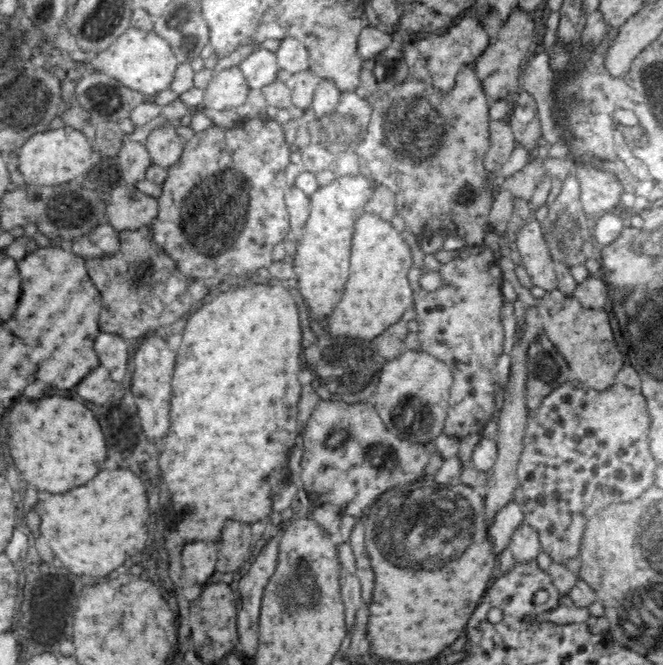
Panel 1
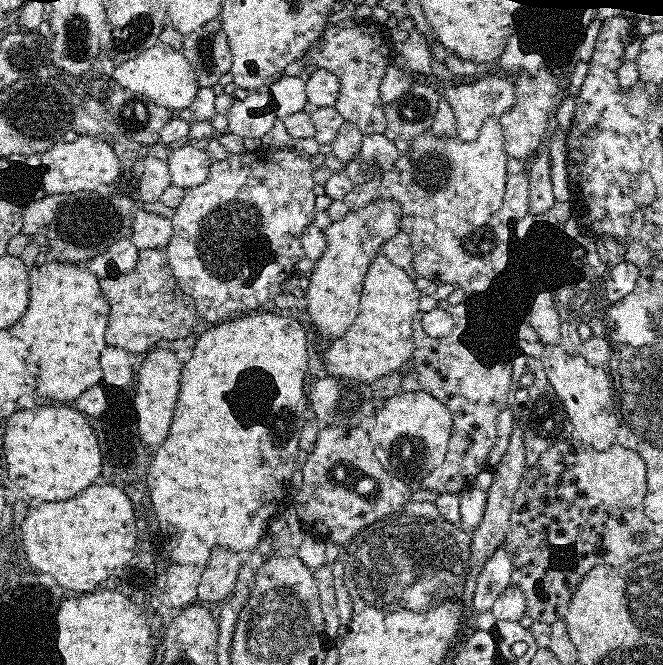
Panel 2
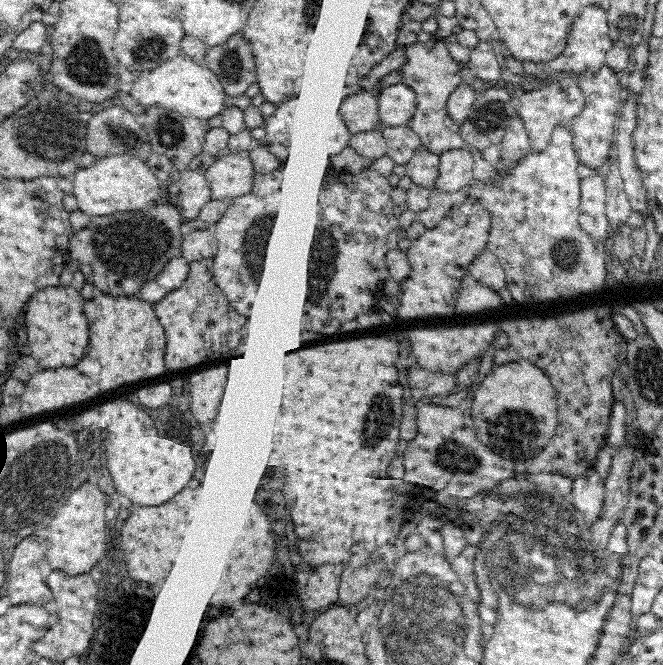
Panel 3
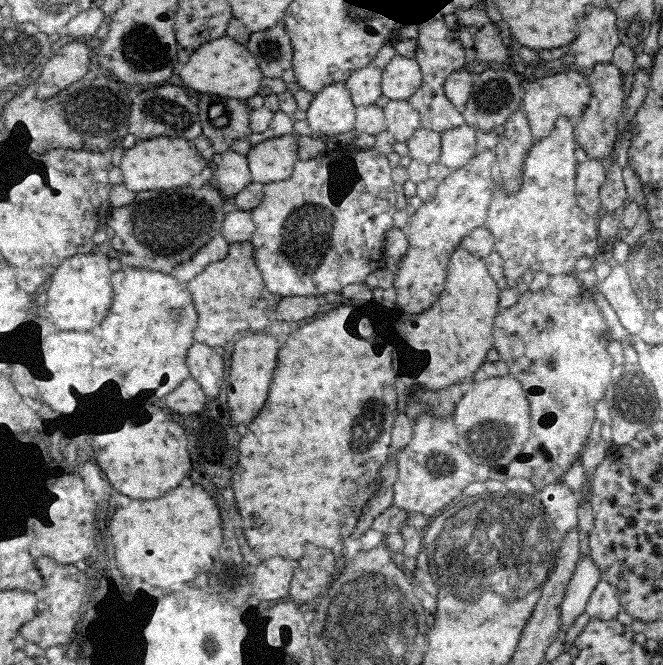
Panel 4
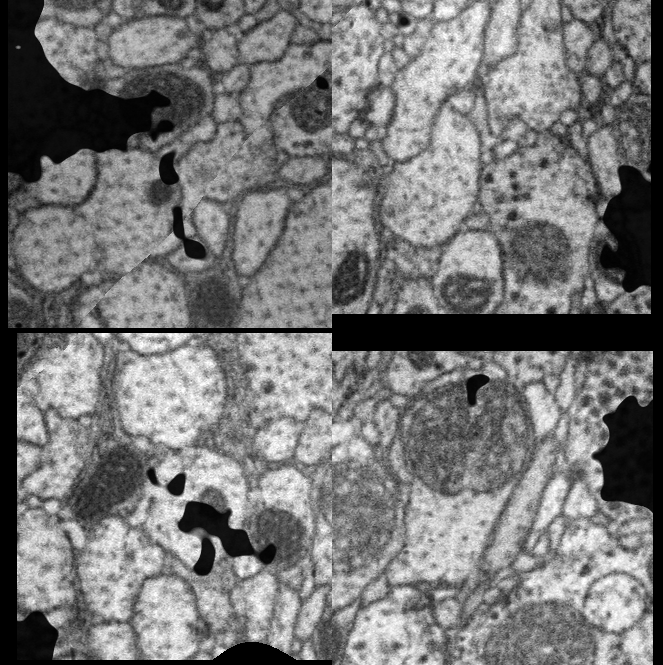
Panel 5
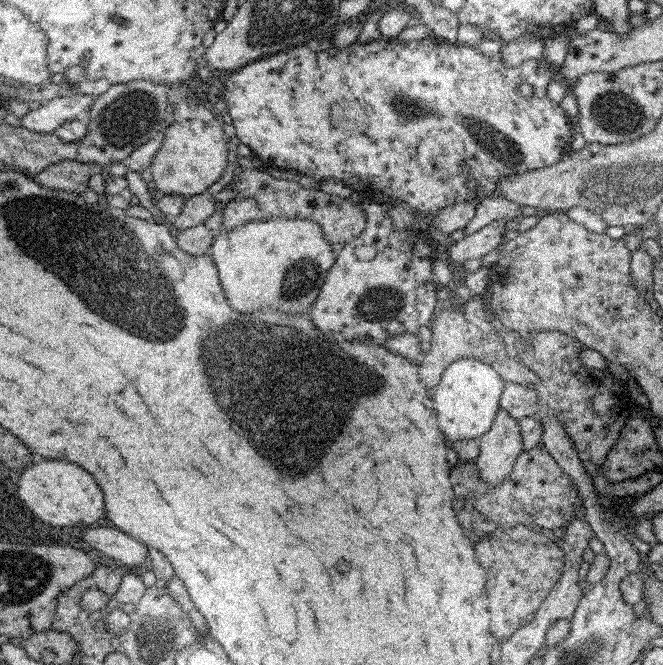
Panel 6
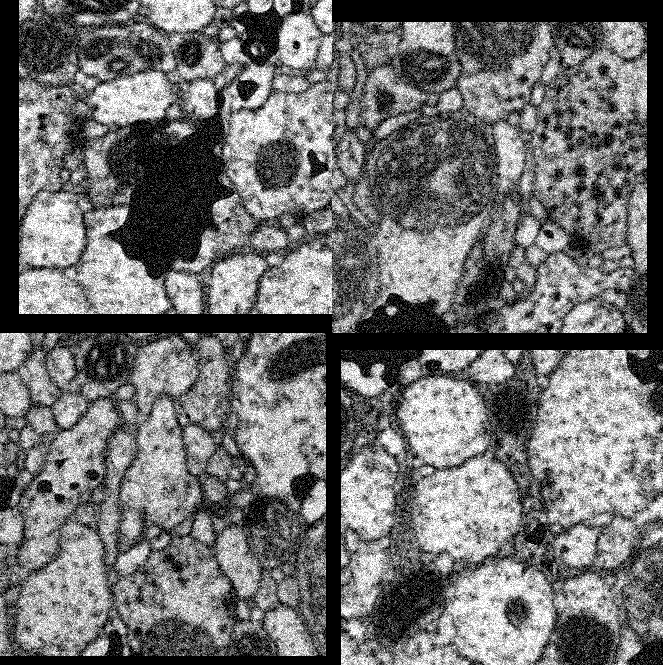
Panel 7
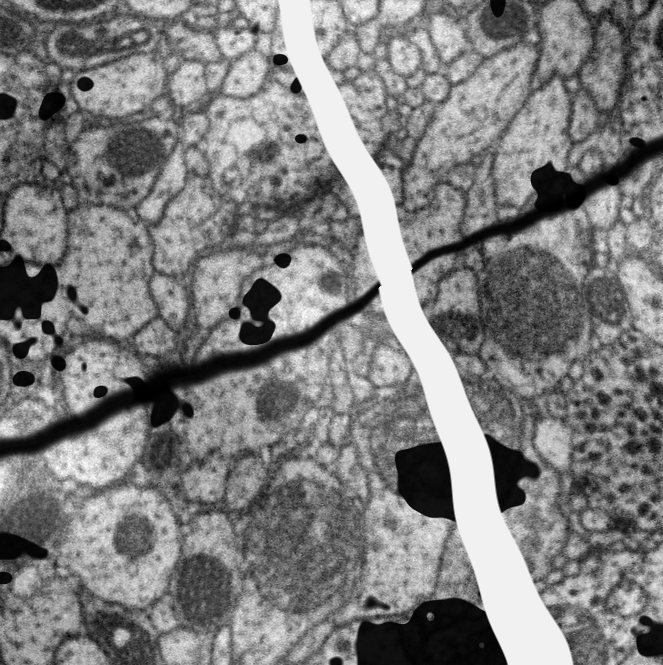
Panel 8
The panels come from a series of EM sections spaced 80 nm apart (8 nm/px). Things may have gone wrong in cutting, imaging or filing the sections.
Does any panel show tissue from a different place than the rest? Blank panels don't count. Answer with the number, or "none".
6

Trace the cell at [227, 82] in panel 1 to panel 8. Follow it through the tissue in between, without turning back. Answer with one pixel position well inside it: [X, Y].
[323, 22]

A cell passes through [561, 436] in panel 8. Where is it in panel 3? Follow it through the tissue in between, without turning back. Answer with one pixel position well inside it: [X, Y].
[589, 492]

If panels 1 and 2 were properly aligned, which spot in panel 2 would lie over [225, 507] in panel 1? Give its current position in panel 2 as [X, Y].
[211, 531]

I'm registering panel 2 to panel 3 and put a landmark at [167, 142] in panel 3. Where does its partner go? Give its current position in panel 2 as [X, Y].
[138, 126]

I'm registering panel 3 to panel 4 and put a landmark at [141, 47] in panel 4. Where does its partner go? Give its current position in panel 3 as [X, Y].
[83, 66]

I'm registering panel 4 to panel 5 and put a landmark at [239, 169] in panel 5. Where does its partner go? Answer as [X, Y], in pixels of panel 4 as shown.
[236, 309]

